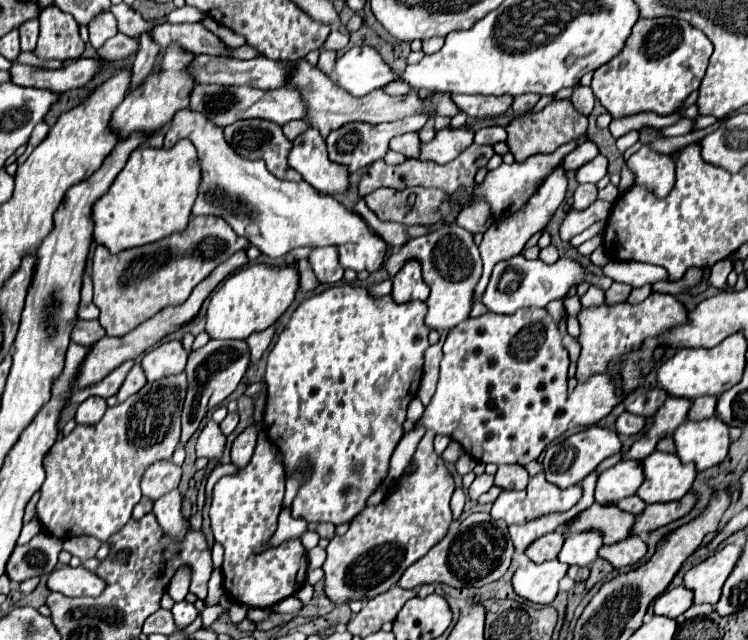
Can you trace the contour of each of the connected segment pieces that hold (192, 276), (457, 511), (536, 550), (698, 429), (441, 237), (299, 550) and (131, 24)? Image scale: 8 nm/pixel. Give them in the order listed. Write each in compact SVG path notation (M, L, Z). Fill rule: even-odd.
M191 216L183 232L171 234L147 246L109 254L97 246L93 252L93 304L101 310L99 322L107 336L125 336L139 324L155 316L165 306L183 304L191 290L207 278L217 264L233 252L249 246L247 238L235 236L225 220L215 216Z
M457 490L453 493L453 500L451 500L451 512L453 512L453 522L459 520L461 512L463 512L463 504L465 504L465 492L463 490Z
M551 532L547 536L541 536L539 540L535 540L527 550L527 558L535 564L541 564L541 562L547 562L547 560L555 560L561 546L563 546L565 538L561 532Z
M717 416L699 422L683 422L675 430L673 440L679 460L693 462L697 472L723 462L731 444L729 426L723 424Z
M453 224L443 226L427 236L410 238L397 252L393 252L384 263L389 276L393 278L407 260L421 262L423 280L431 288L431 304L427 304L429 312L425 316L425 324L435 330L451 330L455 324L463 322L473 306L473 290L481 276L481 256L477 244L473 242L473 234L465 228Z
M257 436L257 446L251 462L239 468L237 474L223 476L213 488L213 504L209 510L215 542L225 548L223 586L227 598L249 608L269 608L293 596L307 578L307 552L301 542L287 540L277 548L255 554L263 548L277 530L277 516L285 492L283 466L277 464L267 436Z
M121 2L117 6L111 6L111 12L119 22L119 32L123 32L131 38L135 38L135 36L139 38L143 32L147 32L147 22L141 18L139 12L135 12L125 2Z

